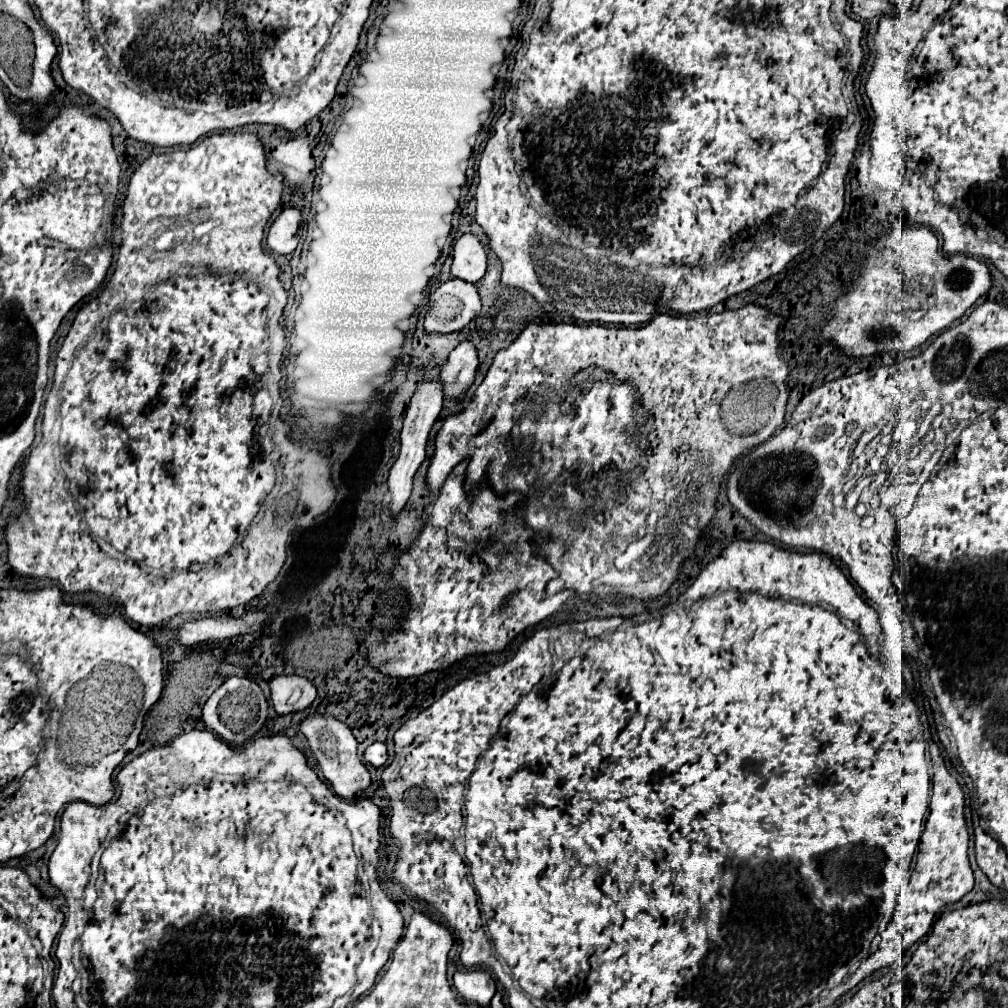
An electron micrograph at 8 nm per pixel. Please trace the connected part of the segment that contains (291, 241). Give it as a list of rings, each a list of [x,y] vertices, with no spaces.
[[[284,208],[268,230],[268,248],[276,254],[290,254],[300,242],[302,216],[296,208]]]

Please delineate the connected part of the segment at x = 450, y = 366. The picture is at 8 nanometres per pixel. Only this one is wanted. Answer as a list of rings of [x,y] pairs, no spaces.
[[[470,340],[460,342],[448,356],[444,368],[440,370],[440,384],[444,400],[460,402],[468,388],[474,384],[474,374],[478,366],[478,352]]]

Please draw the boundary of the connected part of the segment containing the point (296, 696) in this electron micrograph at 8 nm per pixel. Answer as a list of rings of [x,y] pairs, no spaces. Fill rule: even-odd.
[[[274,676],[270,680],[270,702],[276,714],[294,714],[308,708],[316,698],[316,688],[304,676]]]

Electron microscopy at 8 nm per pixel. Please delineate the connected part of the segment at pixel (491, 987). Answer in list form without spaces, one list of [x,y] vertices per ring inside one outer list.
[[[458,970],[454,974],[454,988],[464,1000],[480,1006],[488,1006],[496,994],[496,982],[486,970]]]

